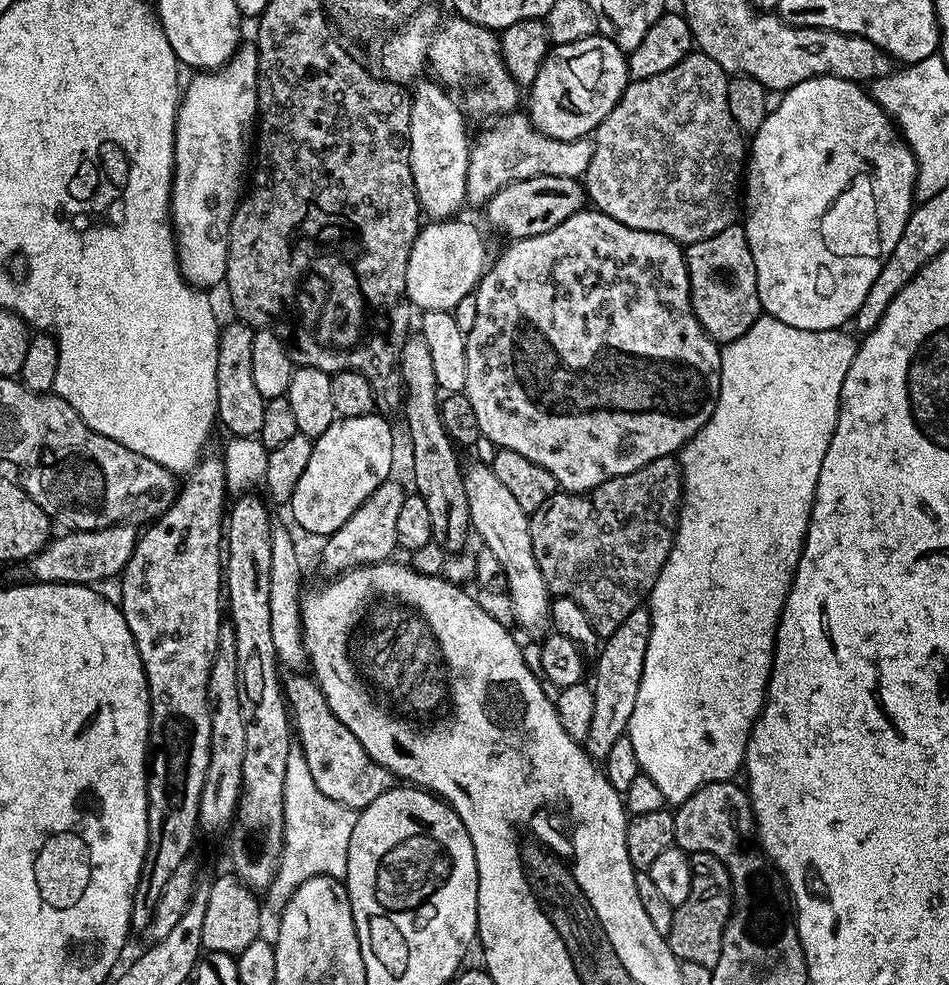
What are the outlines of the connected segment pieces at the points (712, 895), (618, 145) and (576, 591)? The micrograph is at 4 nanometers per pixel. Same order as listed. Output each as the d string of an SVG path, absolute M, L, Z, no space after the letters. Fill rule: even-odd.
M694 852L688 857L692 881L690 894L686 894L686 902L674 909L670 930L667 934L668 945L676 959L686 962L698 962L712 969L718 962L718 954L722 954L722 938L732 913L732 883L726 866L714 854Z
M693 50L688 53L686 58L682 58L682 62L678 62L678 66L670 66L670 70L662 70L662 74L654 74L654 78L632 80L620 101L614 106L614 110L610 110L610 114L606 114L606 118L595 130L590 166L582 177L587 199L591 203L593 200L596 203L593 205L610 218L631 228L668 236L681 246L702 242L722 230L733 227L737 223L738 209L742 204L742 177L746 172L746 136L734 122L734 114L730 114L729 79L729 73L724 72L722 66L718 66L718 62L714 62L714 58L710 58L702 51Z
M671 455L658 458L630 474L622 474L618 478L610 478L606 482L599 484L598 487L591 488L588 492L557 490L537 512L531 513L530 538L532 539L534 558L538 562L538 570L542 570L542 578L546 582L549 593L553 597L561 596L562 598L570 598L573 602L578 602L578 606L582 606L582 610L586 610L597 637L607 638L610 634L614 634L614 630L618 630L618 626L622 626L625 618L629 614L634 614L634 610L647 601L654 582L658 578L658 574L672 549L672 543L676 537L676 522L680 514L680 502L683 494L684 478L680 475L680 462L675 455Z

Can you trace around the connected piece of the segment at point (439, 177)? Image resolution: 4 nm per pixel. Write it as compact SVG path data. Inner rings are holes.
M439 83L419 84L415 85L416 92L411 93L410 110L410 170L416 187L416 199L427 215L429 212L429 217L452 218L466 204L470 151L470 132L468 136L468 128L464 125L466 113L457 97Z

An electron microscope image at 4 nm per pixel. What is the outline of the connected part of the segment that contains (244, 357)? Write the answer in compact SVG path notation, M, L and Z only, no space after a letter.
M243 322L223 325L220 328L220 341L218 342L218 402L216 414L219 423L224 424L229 437L253 436L259 437L262 430L262 414L266 403L262 394L254 383L253 373L253 347L254 329Z

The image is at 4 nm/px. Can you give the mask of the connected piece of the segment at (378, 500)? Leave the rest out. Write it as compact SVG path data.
M388 479L385 484L378 486L358 510L354 510L352 517L346 521L337 532L327 537L324 548L324 564L339 574L349 568L360 568L364 564L382 564L393 559L392 551L398 548L398 514L402 510L402 502L406 489L396 481Z

